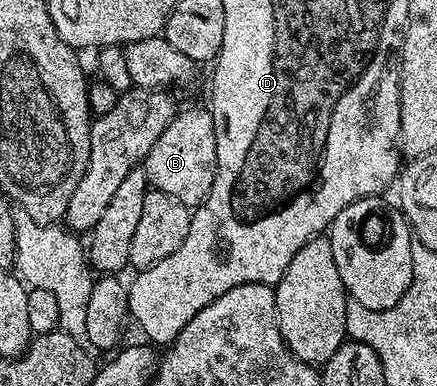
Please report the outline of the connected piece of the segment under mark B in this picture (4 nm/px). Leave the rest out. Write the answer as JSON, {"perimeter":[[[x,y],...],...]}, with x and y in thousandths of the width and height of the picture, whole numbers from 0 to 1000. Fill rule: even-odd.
{"perimeter":[[[483,282],[405,293],[343,383],[339,407],[325,420],[325,438],[339,456],[346,490],[407,508],[407,518],[435,539],[455,534],[481,497],[494,453],[494,345]]]}

